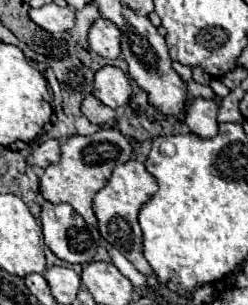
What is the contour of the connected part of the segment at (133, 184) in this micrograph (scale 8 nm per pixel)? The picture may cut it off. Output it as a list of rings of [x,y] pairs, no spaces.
[[[129,160],[113,170],[113,176],[109,182],[95,194],[93,198],[93,210],[97,216],[97,228],[101,236],[115,248],[119,250],[141,274],[153,274],[151,266],[147,264],[143,256],[143,238],[141,238],[141,226],[137,226],[137,214],[145,202],[157,192],[157,182],[155,178],[145,170],[143,162],[139,160]]]

